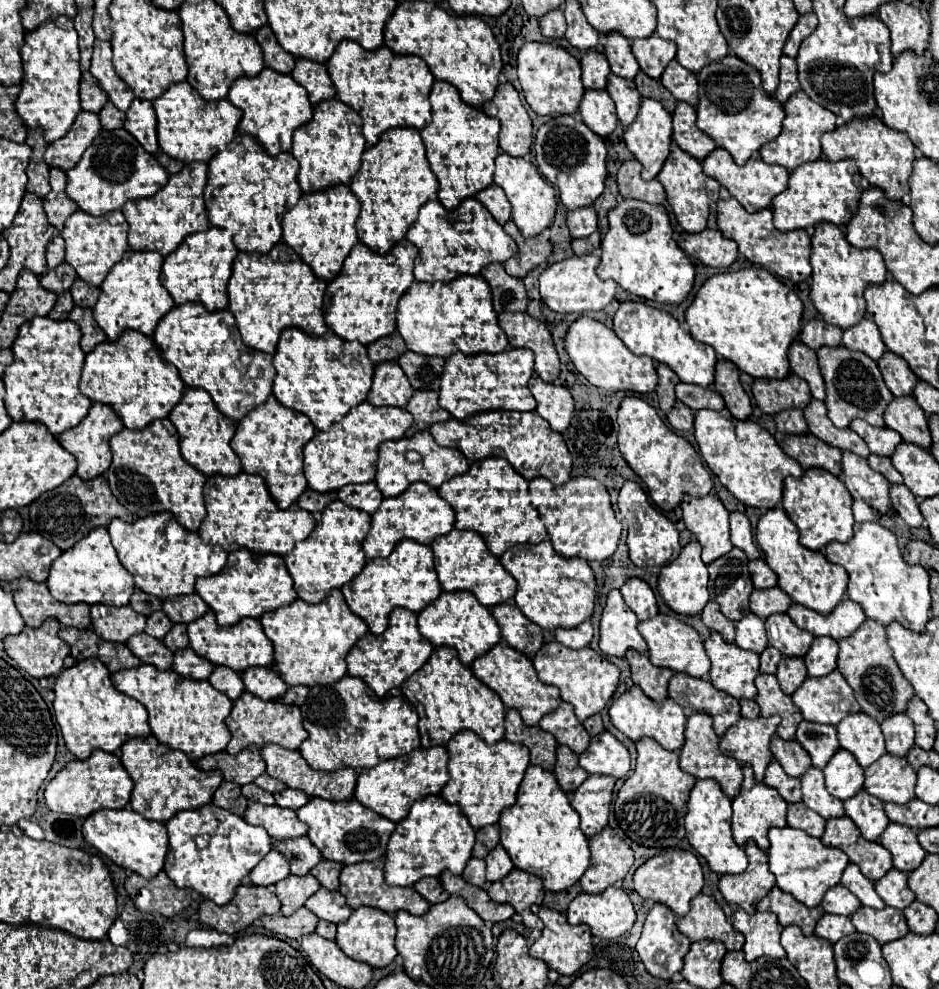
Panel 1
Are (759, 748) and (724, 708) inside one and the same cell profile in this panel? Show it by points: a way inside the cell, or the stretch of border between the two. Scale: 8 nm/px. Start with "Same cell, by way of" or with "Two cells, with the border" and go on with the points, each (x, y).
Two cells, with the border (720, 737), (724, 736), (727, 733), (727, 730), (731, 728), (733, 724), (736, 724), (742, 717)

